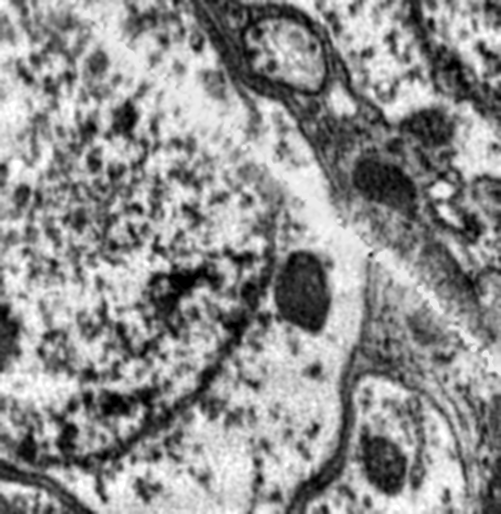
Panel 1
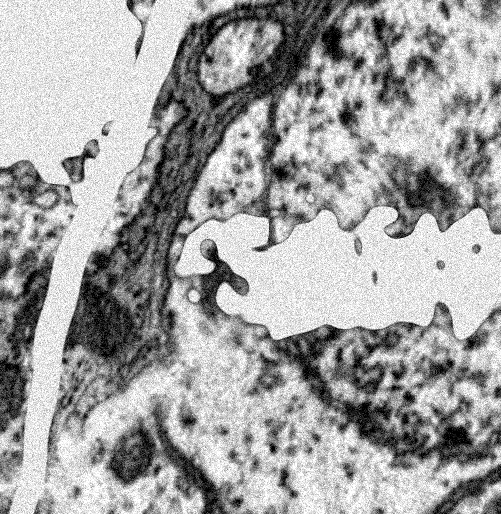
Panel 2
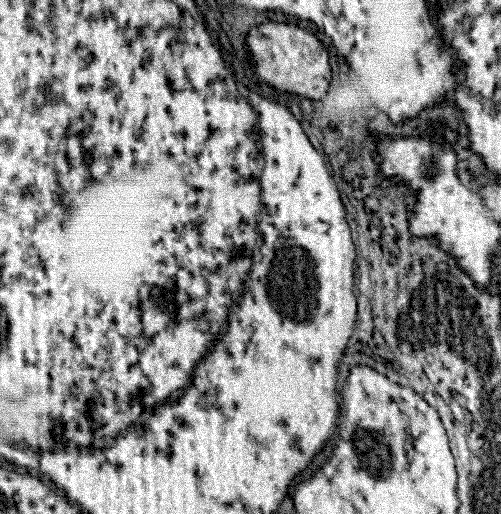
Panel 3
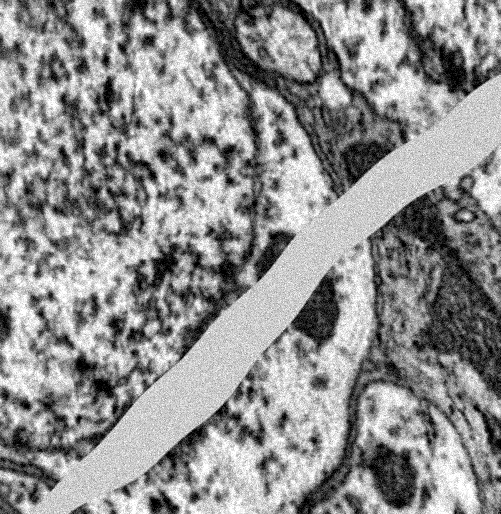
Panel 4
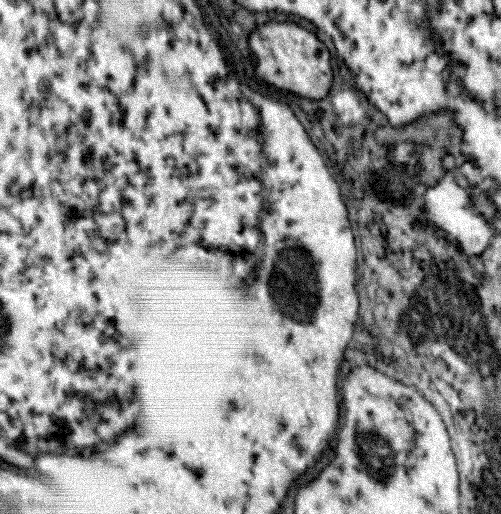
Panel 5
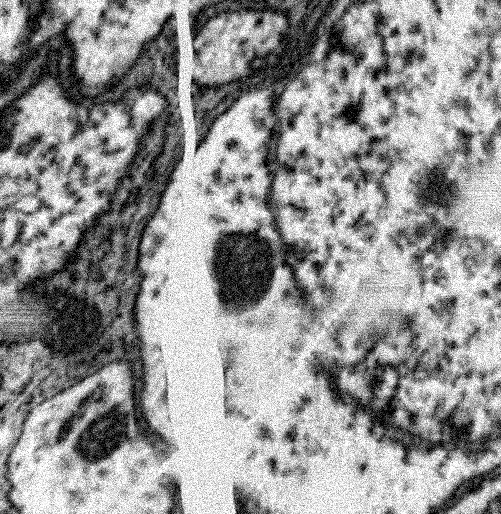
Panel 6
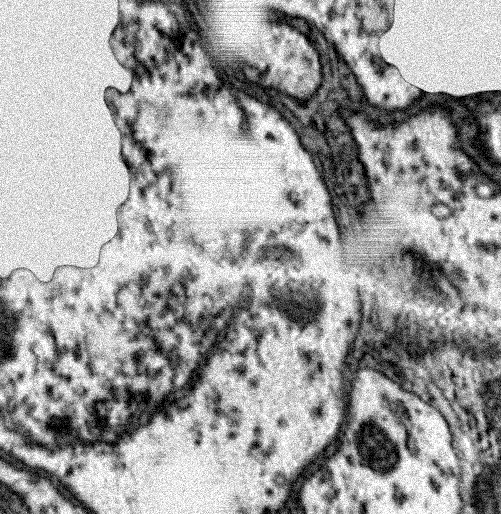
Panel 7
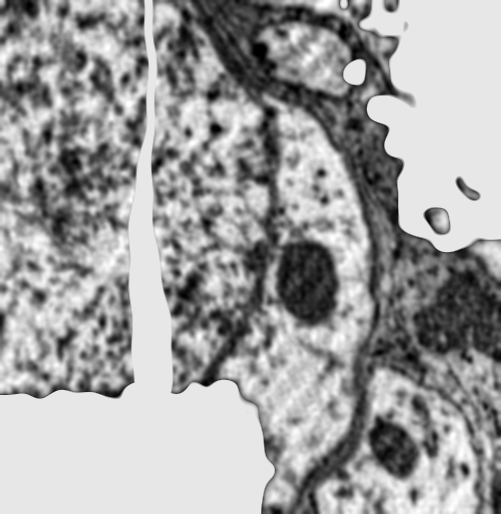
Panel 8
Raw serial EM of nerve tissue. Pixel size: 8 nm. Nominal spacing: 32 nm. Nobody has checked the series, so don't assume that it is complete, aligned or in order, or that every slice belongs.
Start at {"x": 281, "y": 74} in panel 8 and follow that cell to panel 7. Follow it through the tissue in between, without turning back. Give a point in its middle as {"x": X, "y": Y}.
{"x": 275, "y": 54}

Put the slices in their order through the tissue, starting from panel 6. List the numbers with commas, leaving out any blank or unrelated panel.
6, 2, 7, 8, 3, 5, 1, 4

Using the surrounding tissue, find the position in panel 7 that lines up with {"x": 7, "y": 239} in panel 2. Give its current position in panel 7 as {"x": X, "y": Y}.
{"x": 478, "y": 252}

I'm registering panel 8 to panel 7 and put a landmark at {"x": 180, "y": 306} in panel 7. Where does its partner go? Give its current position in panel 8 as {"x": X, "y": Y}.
{"x": 193, "y": 305}

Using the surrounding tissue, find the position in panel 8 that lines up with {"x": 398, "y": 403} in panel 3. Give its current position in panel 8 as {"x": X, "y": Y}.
{"x": 423, "y": 401}

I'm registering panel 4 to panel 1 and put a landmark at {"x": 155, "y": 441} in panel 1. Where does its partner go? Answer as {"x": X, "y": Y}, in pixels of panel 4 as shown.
{"x": 172, "y": 463}

